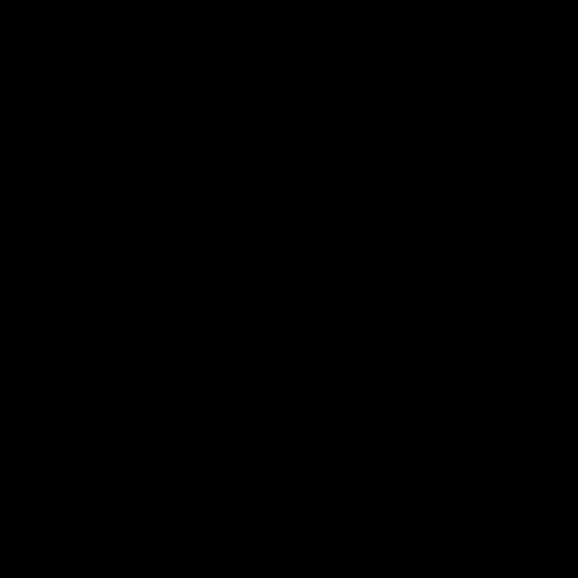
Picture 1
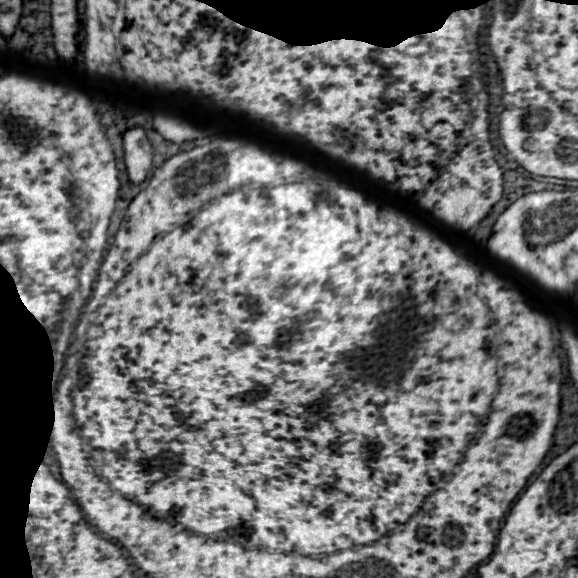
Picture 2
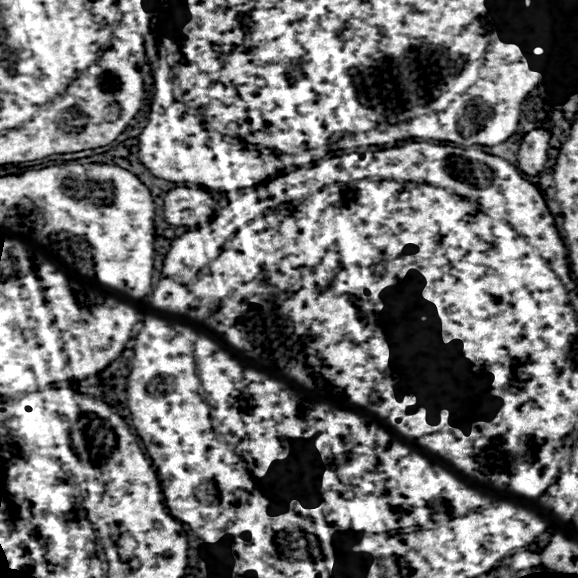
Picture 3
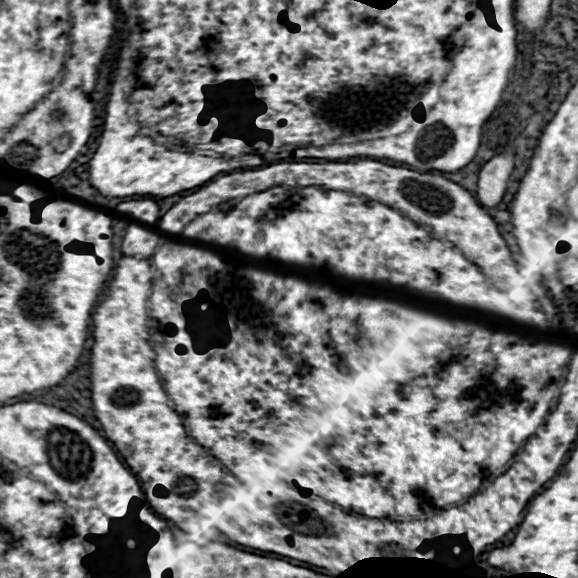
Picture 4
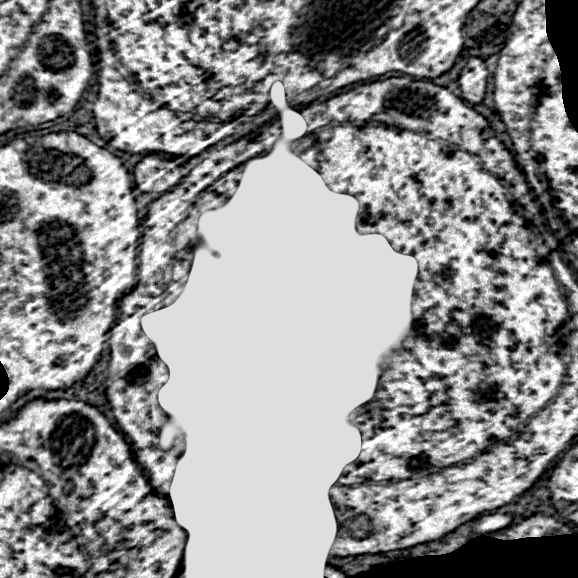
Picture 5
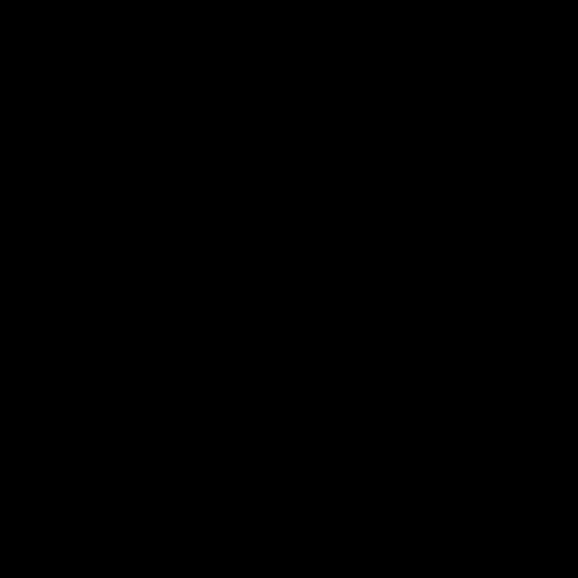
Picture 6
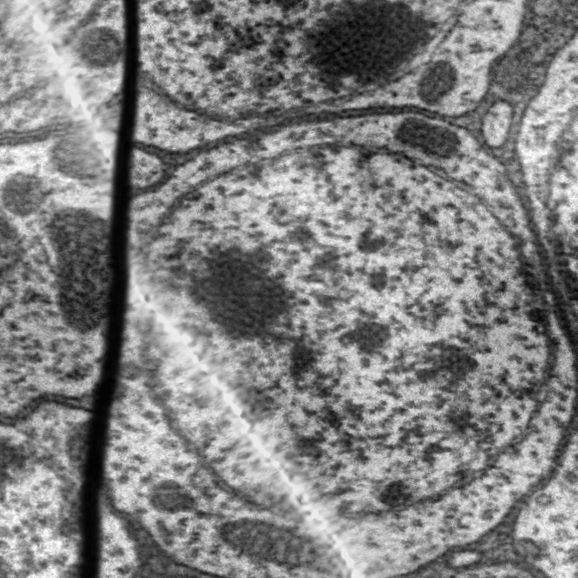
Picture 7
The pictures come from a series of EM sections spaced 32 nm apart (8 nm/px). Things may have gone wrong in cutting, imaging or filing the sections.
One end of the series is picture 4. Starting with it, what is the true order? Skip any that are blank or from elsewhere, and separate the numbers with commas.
4, 3, 2, 7, 5

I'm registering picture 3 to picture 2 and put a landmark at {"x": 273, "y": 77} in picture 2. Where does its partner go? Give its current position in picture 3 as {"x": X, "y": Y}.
{"x": 350, "y": 0}

